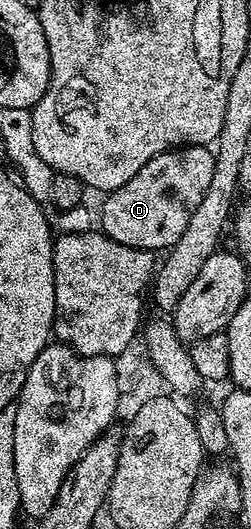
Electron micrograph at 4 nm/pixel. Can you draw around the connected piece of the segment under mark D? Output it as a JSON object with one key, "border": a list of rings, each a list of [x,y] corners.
{"border":[[[188,145],[170,149],[152,158],[124,187],[115,189],[102,205],[101,232],[116,243],[133,249],[169,250],[184,235],[192,211],[200,207],[204,191],[214,170],[214,153],[204,145]]]}

